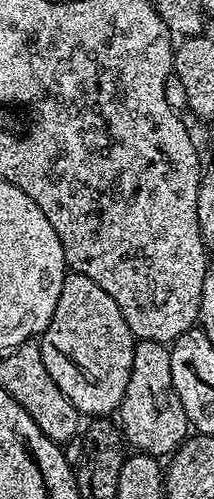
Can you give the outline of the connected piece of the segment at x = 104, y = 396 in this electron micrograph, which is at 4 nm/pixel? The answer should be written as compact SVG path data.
M71 272L64 279L64 287L60 287L56 311L52 311L52 319L41 335L40 344L48 375L52 375L56 387L64 391L79 413L105 418L118 410L124 391L128 391L136 338L108 291L96 287L92 279Z

